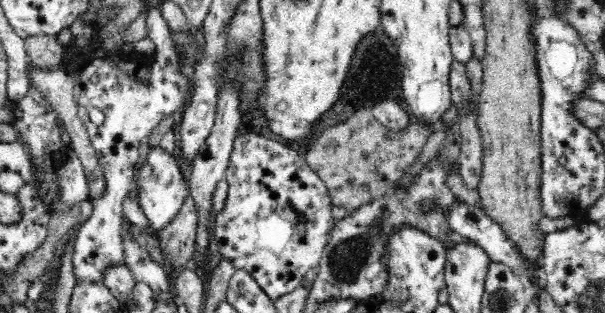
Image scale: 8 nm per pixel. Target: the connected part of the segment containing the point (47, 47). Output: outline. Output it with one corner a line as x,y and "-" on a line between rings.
47,34
27,36
24,48
30,57
30,64
43,72
59,67
65,51
64,45
57,41
56,36

